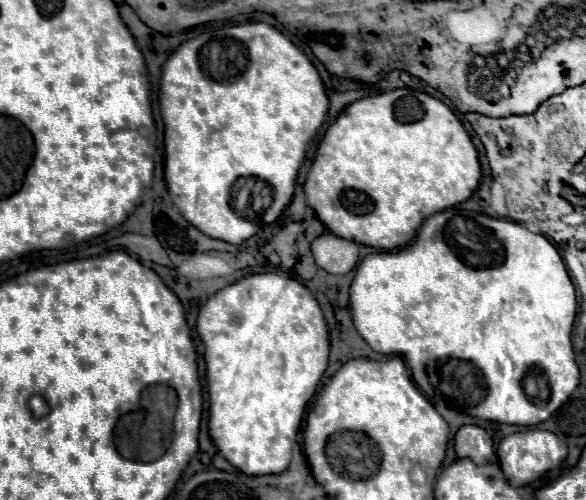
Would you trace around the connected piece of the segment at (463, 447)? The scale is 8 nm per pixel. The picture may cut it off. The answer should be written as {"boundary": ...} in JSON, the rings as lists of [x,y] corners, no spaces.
{"boundary":[[[461,426],[455,434],[455,452],[459,458],[471,458],[475,464],[495,462],[491,436],[481,426]]]}

